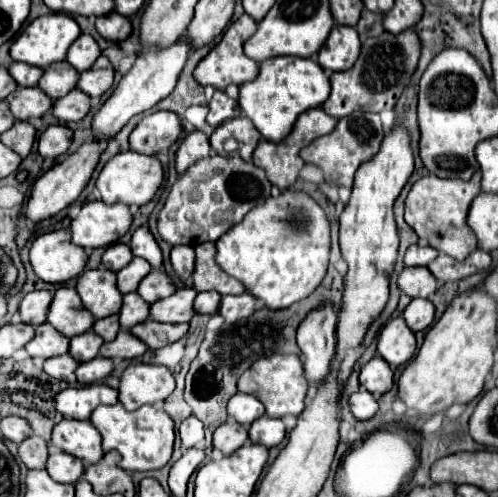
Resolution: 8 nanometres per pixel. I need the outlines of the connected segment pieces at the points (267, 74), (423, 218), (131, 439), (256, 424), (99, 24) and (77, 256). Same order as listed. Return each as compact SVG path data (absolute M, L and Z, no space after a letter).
M276 56L260 64L260 74L256 80L240 86L238 104L242 114L248 116L258 132L270 140L280 142L286 138L296 122L296 118L312 108L320 108L330 94L328 74L310 58L296 56Z
M476 172L470 182L444 180L434 174L420 178L410 188L408 198L406 198L404 218L406 218L408 226L412 226L412 230L420 238L424 238L432 248L462 262L470 252L476 250L476 244L478 244L474 232L470 232L470 228L466 230L466 216L468 216L468 210L470 210L474 196L480 194L480 180L482 180L480 172Z
M122 404L116 406L98 406L90 422L96 426L96 430L102 436L102 448L104 452L116 450L122 460L120 466L126 472L136 472L136 470L158 470L162 468L170 456L172 456L172 446L174 446L174 422L164 410L156 410L154 406L142 406L134 412L128 412Z
M260 416L258 420L254 420L250 424L248 434L250 434L250 440L254 444L262 444L266 448L272 448L272 446L278 446L284 440L286 430L284 430L282 420Z
M110 12L106 16L96 18L96 28L104 38L108 38L112 42L126 40L130 36L130 32L132 32L130 20L126 16L122 16L122 14L118 14L118 12Z
M54 230L34 240L30 262L38 278L50 284L62 284L80 276L86 268L88 254L82 246L72 244L68 230Z

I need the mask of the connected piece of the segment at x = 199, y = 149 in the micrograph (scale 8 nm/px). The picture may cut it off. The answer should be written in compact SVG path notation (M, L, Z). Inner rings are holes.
M192 132L190 136L184 138L184 142L180 144L178 152L176 152L176 170L178 174L186 172L186 168L190 168L192 164L196 164L198 160L210 156L210 142L204 136L204 132Z

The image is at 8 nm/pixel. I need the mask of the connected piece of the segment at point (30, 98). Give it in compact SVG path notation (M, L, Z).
M18 86L16 92L12 92L6 98L6 102L16 120L42 118L52 108L52 100L38 86L34 86L34 88Z

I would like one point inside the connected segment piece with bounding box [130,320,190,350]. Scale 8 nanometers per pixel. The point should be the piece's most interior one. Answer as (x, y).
(155, 334)

